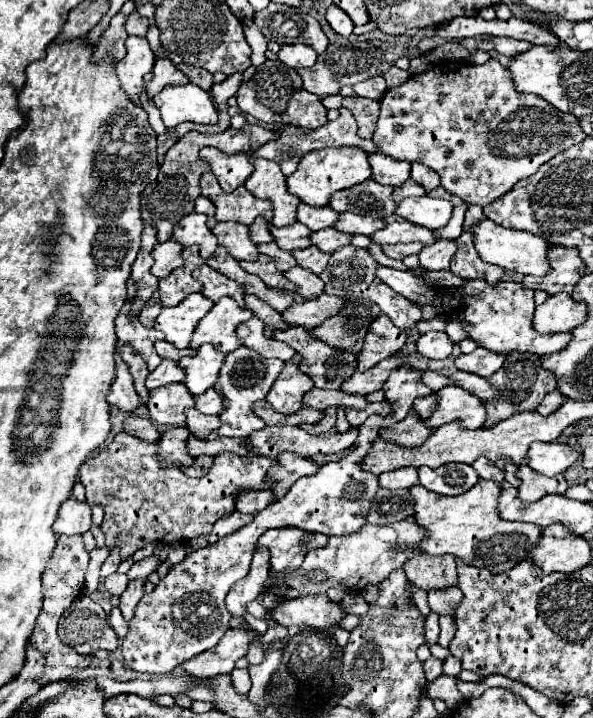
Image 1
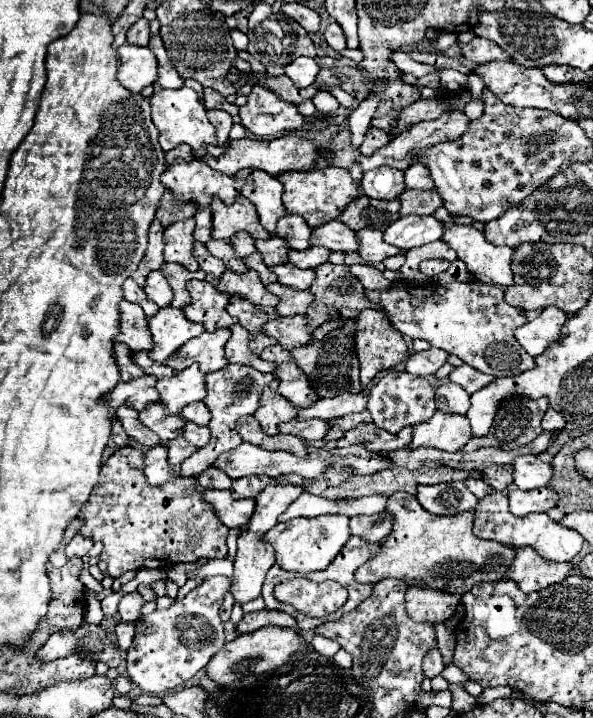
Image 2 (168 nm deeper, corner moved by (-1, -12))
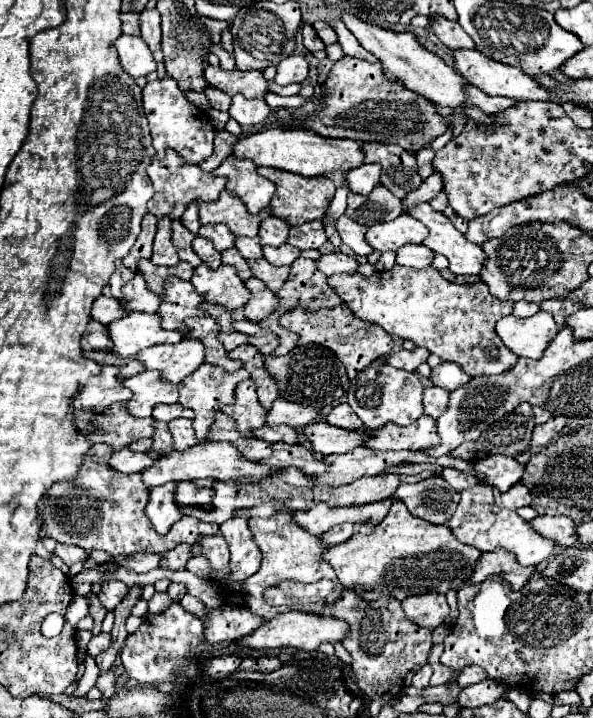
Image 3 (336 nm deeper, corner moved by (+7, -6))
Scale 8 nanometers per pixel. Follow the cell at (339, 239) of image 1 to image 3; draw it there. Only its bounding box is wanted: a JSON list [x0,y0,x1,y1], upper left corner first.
[264,242,300,266]

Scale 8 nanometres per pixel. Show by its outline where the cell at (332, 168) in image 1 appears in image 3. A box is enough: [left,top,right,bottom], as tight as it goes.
[258,168,336,226]

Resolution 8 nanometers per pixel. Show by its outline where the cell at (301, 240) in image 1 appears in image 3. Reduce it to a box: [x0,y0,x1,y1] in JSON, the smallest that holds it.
[236,236,262,260]

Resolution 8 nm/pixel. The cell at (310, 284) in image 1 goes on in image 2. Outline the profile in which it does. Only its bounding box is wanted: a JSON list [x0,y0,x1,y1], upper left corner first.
[266,284,312,316]

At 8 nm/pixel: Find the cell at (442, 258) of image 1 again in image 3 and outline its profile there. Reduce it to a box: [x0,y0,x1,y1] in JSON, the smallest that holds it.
[396,244,434,268]

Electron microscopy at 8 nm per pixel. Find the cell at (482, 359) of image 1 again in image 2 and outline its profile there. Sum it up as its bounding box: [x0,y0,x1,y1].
[448,364,494,394]

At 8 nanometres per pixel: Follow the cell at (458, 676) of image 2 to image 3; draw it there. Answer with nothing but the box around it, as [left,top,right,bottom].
[456,666,486,688]

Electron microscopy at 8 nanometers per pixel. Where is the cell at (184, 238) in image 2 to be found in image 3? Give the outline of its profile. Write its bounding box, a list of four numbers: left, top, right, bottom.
[152,216,180,266]

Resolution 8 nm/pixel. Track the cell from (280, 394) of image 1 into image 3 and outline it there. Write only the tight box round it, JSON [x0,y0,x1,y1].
[220,380,268,438]

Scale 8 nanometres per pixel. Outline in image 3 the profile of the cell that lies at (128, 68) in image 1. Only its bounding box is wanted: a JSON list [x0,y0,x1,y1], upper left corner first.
[114,36,156,78]

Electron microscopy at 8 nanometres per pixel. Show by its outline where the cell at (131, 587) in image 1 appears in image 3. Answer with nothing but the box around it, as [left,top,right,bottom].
[98,582,128,610]

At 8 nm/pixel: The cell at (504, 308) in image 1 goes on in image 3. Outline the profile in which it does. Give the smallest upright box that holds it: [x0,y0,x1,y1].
[328,264,518,376]

